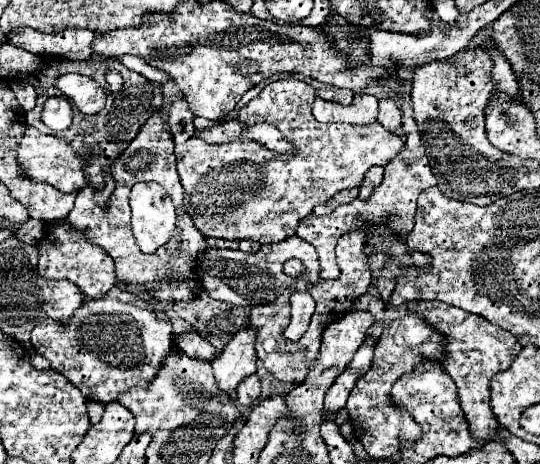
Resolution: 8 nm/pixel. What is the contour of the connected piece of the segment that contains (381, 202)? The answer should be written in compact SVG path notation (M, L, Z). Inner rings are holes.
M386 74L382 78L378 78L378 86L386 92L386 94L396 94L402 96L402 128L406 134L406 144L404 150L392 158L392 162L388 162L384 166L384 180L382 184L372 192L368 202L362 200L354 200L352 204L344 204L338 206L332 214L326 216L316 216L310 214L304 220L300 220L296 236L300 236L302 240L310 242L320 258L320 276L334 276L334 248L338 238L350 230L350 228L364 228L368 230L368 238L374 236L386 236L386 238L398 238L402 240L406 234L410 234L412 230L412 222L414 222L414 212L416 212L416 200L420 196L420 192L424 192L430 186L436 186L436 176L430 170L428 158L424 154L424 146L420 142L420 134L418 134L418 126L412 118L412 98L410 98L410 82L402 82L398 80L398 76L394 74Z

